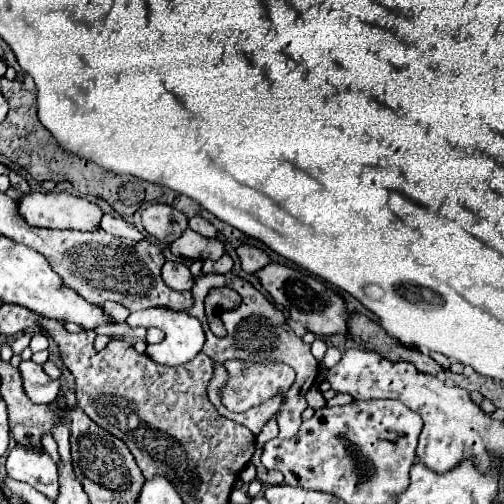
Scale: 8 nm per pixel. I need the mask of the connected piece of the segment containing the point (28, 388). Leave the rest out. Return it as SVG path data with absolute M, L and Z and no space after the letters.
M31 360L21 362L19 370L23 374L23 388L35 404L47 404L57 398L61 390L61 382L49 378L49 374L43 370L41 364L35 364Z

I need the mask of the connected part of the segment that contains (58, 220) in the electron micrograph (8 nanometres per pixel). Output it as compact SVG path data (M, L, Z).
M31 192L23 200L19 200L19 214L31 224L41 228L59 228L59 230L81 230L95 232L99 230L99 222L103 218L103 210L85 200L67 192Z

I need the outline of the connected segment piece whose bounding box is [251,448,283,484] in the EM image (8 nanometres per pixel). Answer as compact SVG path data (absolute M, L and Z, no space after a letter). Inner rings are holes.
M257 448L257 452L253 454L253 460L251 460L257 468L257 480L263 482L263 484L281 484L283 482L283 474L277 472L277 470L269 470L261 464L261 450Z

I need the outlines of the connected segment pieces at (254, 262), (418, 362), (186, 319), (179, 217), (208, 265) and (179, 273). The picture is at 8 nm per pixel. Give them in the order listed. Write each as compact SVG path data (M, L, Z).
M239 246L237 254L241 258L241 268L249 274L259 272L261 268L265 268L271 262L269 254L257 246Z
M353 312L353 322L349 320L349 336L355 342L359 342L363 348L377 352L391 362L405 360L405 362L415 364L415 368L419 368L419 372L439 376L439 378L443 378L447 374L447 370L443 366L439 366L431 356L421 354L419 350L407 348L407 346L399 344L397 340L389 338L383 332L383 326L379 324L379 320L373 320L369 316Z
M145 308L145 310L138 310L131 312L131 316L127 318L127 324L129 326L155 326L159 330L165 332L165 340L155 344L155 346L147 346L145 354L155 360L157 364L163 364L163 366L179 366L179 364L185 364L189 362L191 358L195 358L201 348L203 348L203 342L205 342L205 334L203 334L203 328L201 328L201 322L187 314L187 312L177 312L177 310L169 310L169 308Z
M151 204L143 210L143 228L159 242L171 244L187 230L187 216L167 204Z
M223 254L219 260L205 260L203 274L211 274L211 272L215 272L215 274L227 274L227 272L231 272L231 268L233 268L231 256Z
M167 260L163 264L163 270L161 270L161 276L163 276L163 282L173 288L173 290L189 290L193 286L193 276L189 272L189 266L185 260Z

